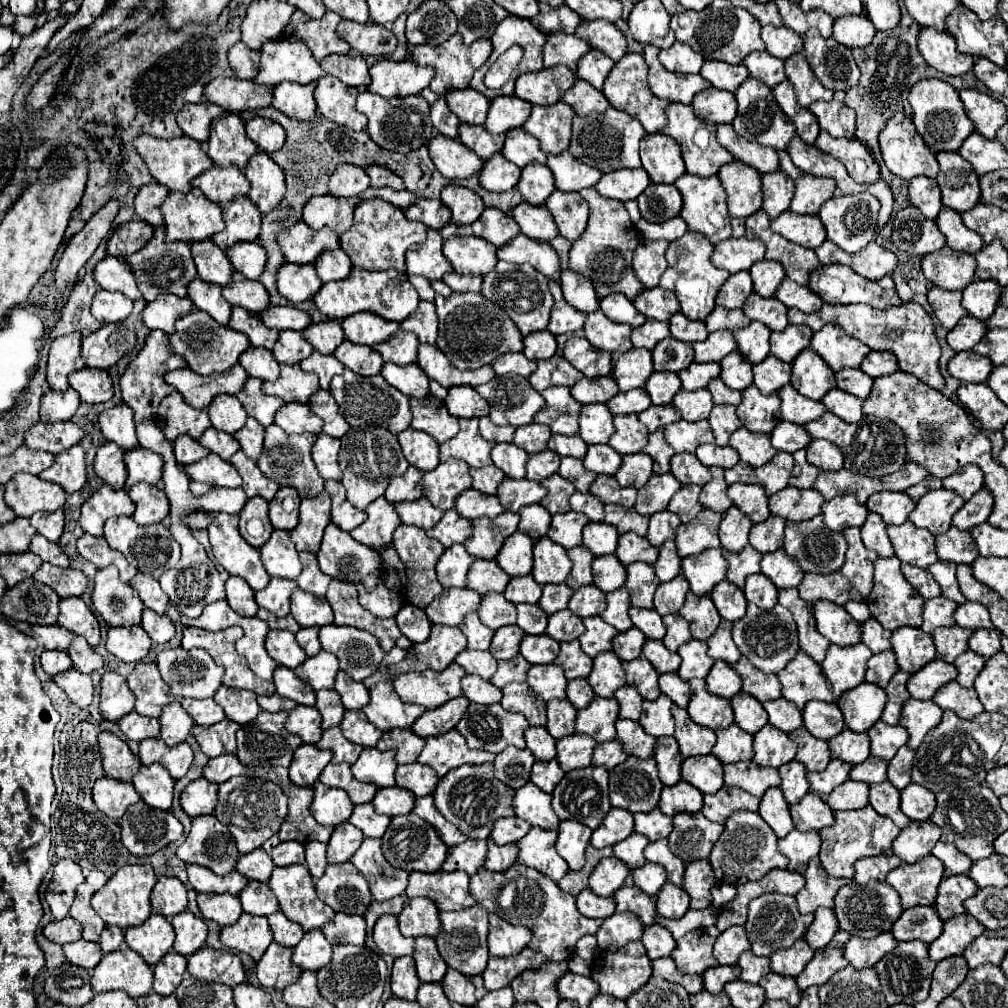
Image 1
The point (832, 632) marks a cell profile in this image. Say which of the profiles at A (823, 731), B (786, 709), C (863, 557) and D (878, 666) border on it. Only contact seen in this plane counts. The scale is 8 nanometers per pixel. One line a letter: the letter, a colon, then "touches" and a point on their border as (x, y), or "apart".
A: apart
B: apart
C: touches (828, 600)
D: apart

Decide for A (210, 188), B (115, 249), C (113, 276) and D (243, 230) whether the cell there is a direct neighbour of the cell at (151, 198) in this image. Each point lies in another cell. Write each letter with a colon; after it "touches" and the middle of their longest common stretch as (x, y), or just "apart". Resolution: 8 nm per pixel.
A: apart
B: touches (145, 221)
C: apart
D: apart

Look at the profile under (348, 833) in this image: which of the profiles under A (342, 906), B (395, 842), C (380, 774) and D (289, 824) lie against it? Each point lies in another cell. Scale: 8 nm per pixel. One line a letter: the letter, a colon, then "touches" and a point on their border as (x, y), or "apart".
A: touches (339, 862)
B: apart
C: apart
D: touches (330, 835)

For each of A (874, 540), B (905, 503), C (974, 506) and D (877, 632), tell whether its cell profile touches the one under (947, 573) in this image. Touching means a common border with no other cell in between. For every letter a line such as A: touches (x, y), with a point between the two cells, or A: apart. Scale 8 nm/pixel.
A: apart
B: apart
C: apart
D: apart

